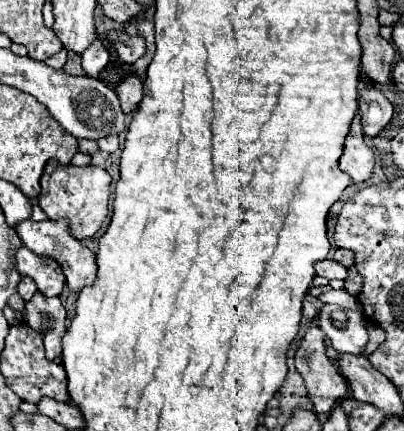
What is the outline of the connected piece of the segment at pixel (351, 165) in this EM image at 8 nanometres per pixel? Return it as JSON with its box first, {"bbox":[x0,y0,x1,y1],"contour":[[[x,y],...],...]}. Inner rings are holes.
{"bbox":[339,114,375,184],"contour":[[[355,114],[353,122],[351,122],[351,128],[347,132],[347,138],[345,138],[343,154],[339,158],[339,168],[343,172],[347,172],[355,184],[361,184],[361,182],[365,182],[365,180],[371,178],[373,166],[375,166],[373,152],[363,142],[359,114]]]}

